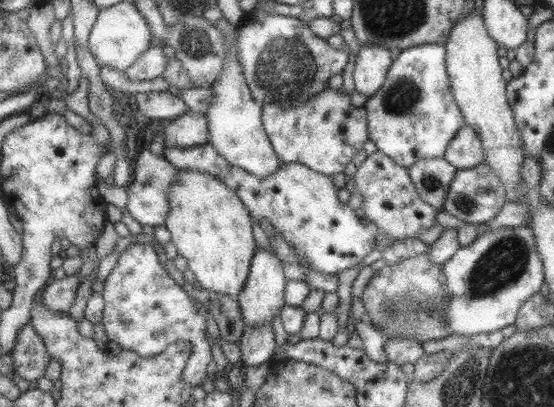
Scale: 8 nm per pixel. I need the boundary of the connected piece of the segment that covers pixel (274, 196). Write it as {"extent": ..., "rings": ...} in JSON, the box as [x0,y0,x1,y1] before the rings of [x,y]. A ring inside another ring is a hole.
{"extent":[164,144,376,275],"rings":[[[212,144],[194,147],[165,146],[164,155],[178,169],[211,173],[240,195],[254,219],[266,219],[283,236],[292,250],[297,249],[311,269],[336,275],[360,265],[376,248],[375,228],[358,210],[338,197],[332,176],[317,173],[309,165],[283,162],[276,174],[264,180],[232,165]]]}

